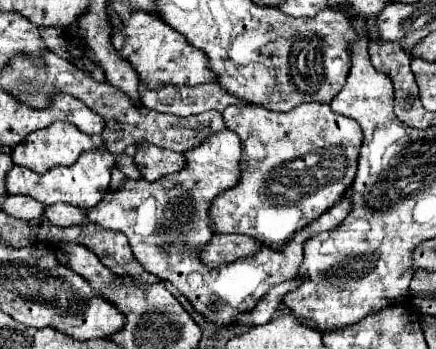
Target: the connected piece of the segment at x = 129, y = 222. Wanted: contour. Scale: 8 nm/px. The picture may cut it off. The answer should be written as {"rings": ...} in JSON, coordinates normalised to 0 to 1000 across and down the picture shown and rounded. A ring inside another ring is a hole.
{"rings":[[[509,370],[505,381],[477,387],[450,427],[422,438],[427,473],[408,496],[381,501],[353,524],[284,513],[271,542],[248,542],[229,587],[211,599],[174,599],[165,587],[110,587],[101,599],[101,622],[133,650],[188,645],[202,633],[225,639],[239,656],[280,662],[298,691],[307,736],[339,782],[362,788],[372,805],[390,805],[482,926],[500,937],[528,937],[550,897],[578,891],[583,874],[628,817],[683,788],[683,765],[693,754],[693,702],[683,696],[697,696],[697,668],[711,679],[739,662],[771,656],[807,599],[807,536],[798,536],[771,587],[761,587],[743,616],[716,633],[716,645],[674,668],[674,679],[647,713],[601,708],[578,736],[555,736],[537,754],[477,771],[459,754],[450,731],[450,719],[459,713],[459,645],[482,645],[477,599],[491,564],[546,524],[550,444],[555,415],[550,398],[541,398],[541,381],[532,381],[528,370]]]}

